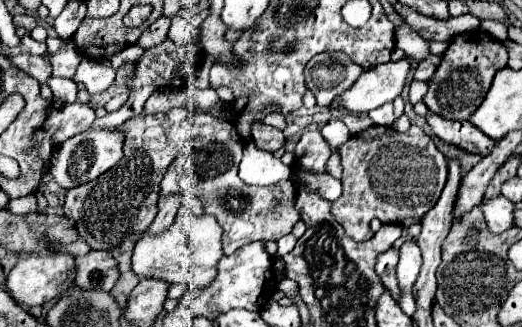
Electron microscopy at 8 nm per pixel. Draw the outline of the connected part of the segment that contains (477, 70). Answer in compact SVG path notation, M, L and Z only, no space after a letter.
M482 29L456 35L450 41L448 49L442 53L442 61L434 77L428 81L428 93L422 99L424 105L444 119L468 119L472 111L476 111L476 107L480 107L480 103L484 101L484 95L488 93L496 71L506 67L506 61L506 47Z

